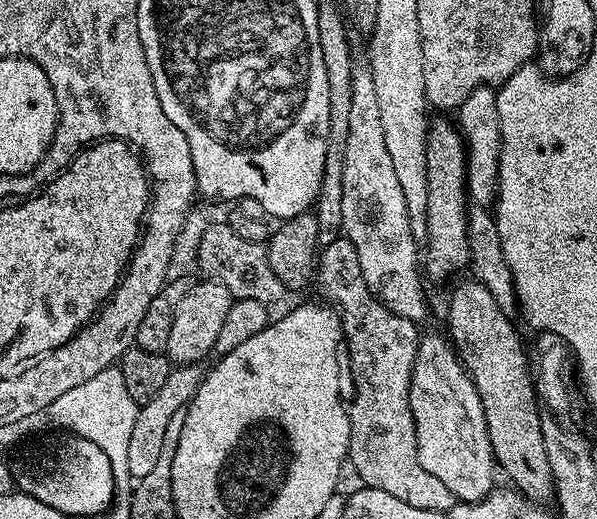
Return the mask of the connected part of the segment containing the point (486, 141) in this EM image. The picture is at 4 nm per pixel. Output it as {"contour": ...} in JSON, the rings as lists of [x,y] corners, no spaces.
{"contour":[[[491,87],[475,89],[456,108],[456,126],[465,140],[467,164],[465,173],[467,191],[472,202],[479,207],[492,208],[497,201],[497,186],[499,185],[499,157],[501,156],[501,130],[499,129],[499,105],[497,91]]]}

